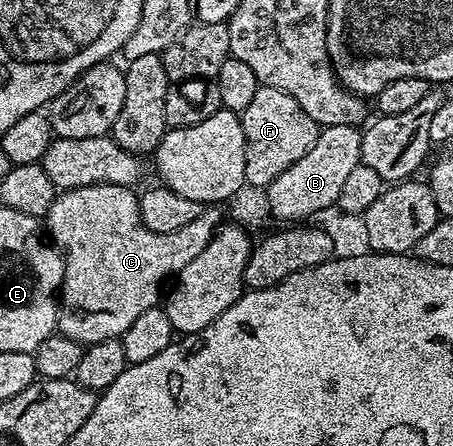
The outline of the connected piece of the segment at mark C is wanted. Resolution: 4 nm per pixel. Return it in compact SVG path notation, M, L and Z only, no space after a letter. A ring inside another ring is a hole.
M92 184L70 188L53 199L49 212L43 218L52 243L61 249L65 258L65 277L59 293L57 332L77 340L82 346L120 338L127 326L131 326L131 322L135 322L135 318L143 314L143 310L158 307L163 296L161 283L165 276L176 277L183 266L187 266L187 262L191 262L191 258L195 258L203 250L203 246L207 246L223 220L220 212L222 209L209 206L199 218L195 218L195 222L187 222L187 226L171 230L171 234L155 234L147 230L147 226L143 226L139 218L138 193L133 191L128 184Z

